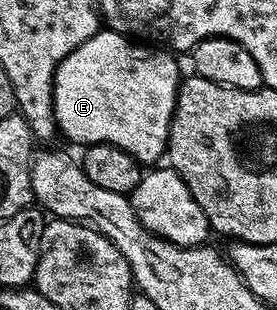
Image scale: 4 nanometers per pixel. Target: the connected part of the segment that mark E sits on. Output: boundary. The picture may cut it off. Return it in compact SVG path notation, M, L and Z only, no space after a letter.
M109 30L98 31L92 38L88 38L80 46L76 46L76 50L72 50L58 64L58 69L53 80L53 116L57 131L61 134L63 132L68 139L75 140L76 143L82 144L81 146L111 144L127 152L132 159L137 160L143 166L157 165L166 155L166 140L170 136L170 123L172 122L172 114L174 113L174 103L178 97L180 75L178 76L178 64L173 58L175 59L169 51L155 50L153 47L143 46L141 43L135 42L131 37L124 36L120 32L111 32Z

